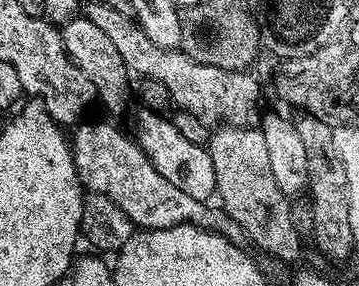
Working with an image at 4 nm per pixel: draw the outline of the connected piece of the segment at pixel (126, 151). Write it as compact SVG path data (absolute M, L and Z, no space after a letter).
M78 122L71 131L77 175L92 194L106 195L115 201L115 205L127 213L134 228L154 231L180 223L194 223L196 227L205 227L225 235L235 244L240 244L246 238L243 228L230 215L225 214L220 206L209 207L213 205L183 193L179 185L171 185L171 181L167 181L167 177L155 169L140 142L132 143L119 128L109 123L89 122Z

